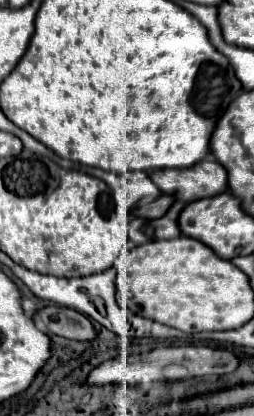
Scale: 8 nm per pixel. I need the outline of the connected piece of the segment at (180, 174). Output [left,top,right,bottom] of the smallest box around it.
[150,161,228,203]

